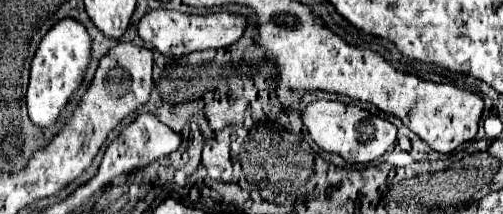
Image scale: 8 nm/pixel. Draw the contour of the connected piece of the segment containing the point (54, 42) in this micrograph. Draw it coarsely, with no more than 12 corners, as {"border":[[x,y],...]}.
{"border":[[75,19],[31,63],[29,117],[49,127],[81,85],[91,39]]}

